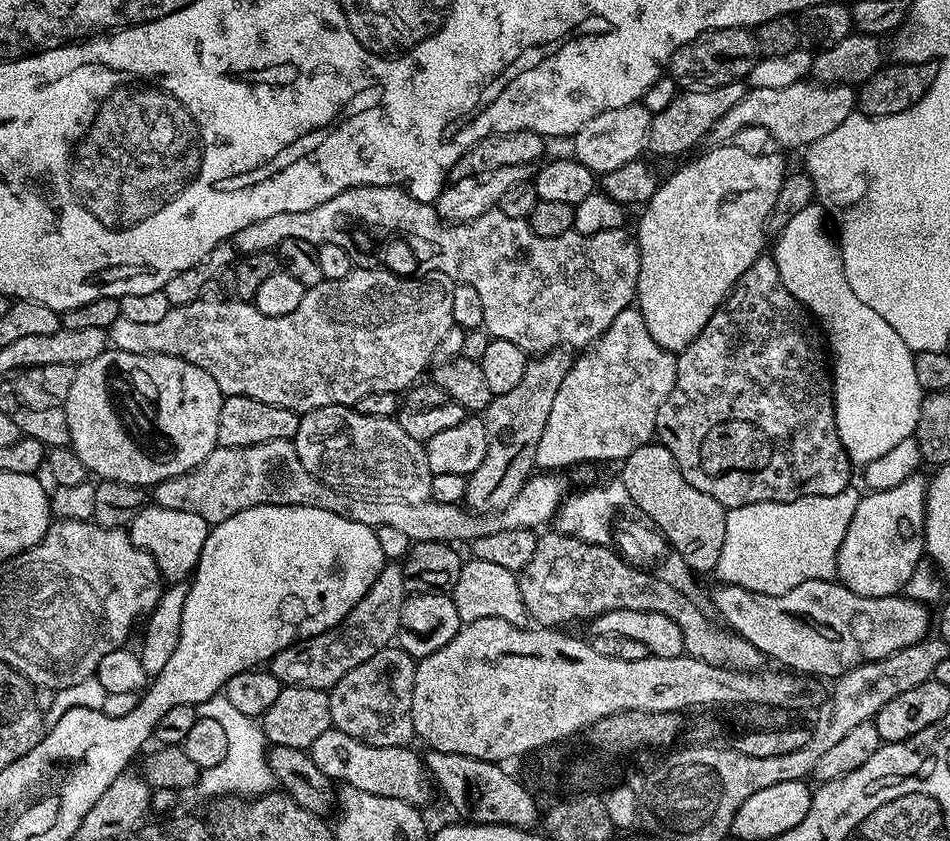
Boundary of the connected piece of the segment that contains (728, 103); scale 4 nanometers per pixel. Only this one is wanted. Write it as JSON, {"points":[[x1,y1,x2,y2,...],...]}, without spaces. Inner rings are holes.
{"points":[[727,84,726,86,718,86,711,88,705,92,686,92,681,91,680,96,674,95,667,101,665,109,661,113,653,115,650,122,650,130,648,131,648,147,649,153,653,152,656,156,680,156,691,153,696,143,703,138,704,135,711,133,719,120,726,113,734,110,738,99,738,90,736,84]]}

